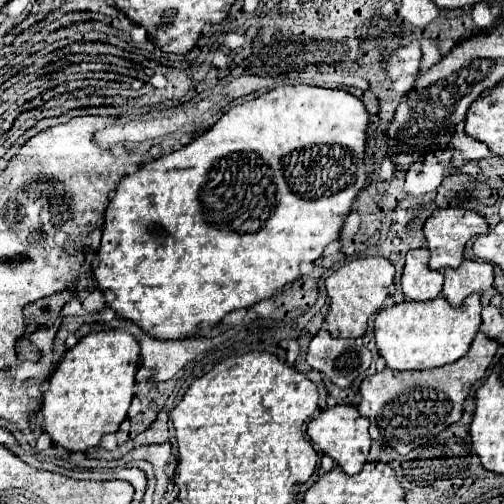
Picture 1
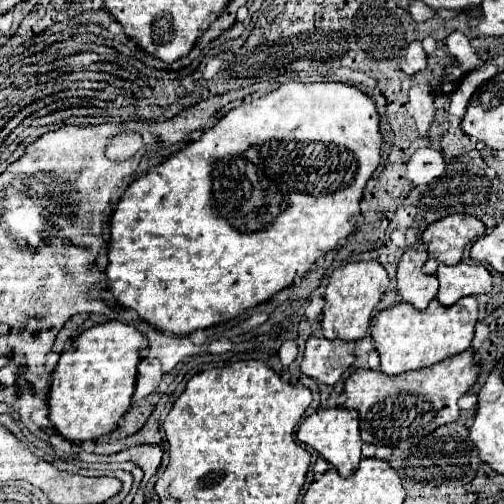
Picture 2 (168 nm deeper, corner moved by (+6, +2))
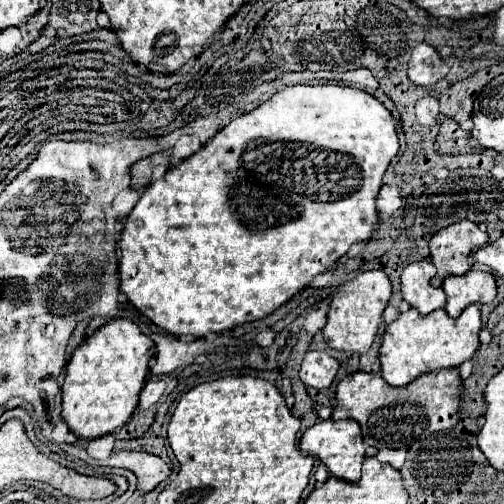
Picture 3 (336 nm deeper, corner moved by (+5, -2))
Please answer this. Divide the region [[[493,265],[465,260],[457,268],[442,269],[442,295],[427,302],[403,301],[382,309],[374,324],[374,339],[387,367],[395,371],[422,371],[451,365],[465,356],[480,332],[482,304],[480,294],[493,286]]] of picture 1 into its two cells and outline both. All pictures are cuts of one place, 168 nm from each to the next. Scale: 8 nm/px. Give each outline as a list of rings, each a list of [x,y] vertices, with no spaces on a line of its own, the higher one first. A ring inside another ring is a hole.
[[[465,260],[457,268],[442,269],[444,283],[442,295],[458,308],[471,294],[482,294],[493,286],[493,265],[485,261]]]
[[[479,294],[465,298],[462,306],[453,308],[443,295],[427,302],[403,301],[382,309],[374,324],[374,339],[387,367],[395,371],[422,371],[451,365],[465,356],[480,332],[482,306]]]

